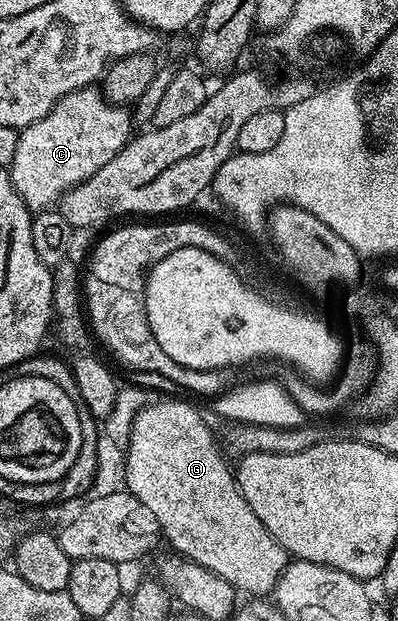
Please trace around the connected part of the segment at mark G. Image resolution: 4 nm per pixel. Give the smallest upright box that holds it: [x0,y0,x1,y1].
[124,400,290,599]

